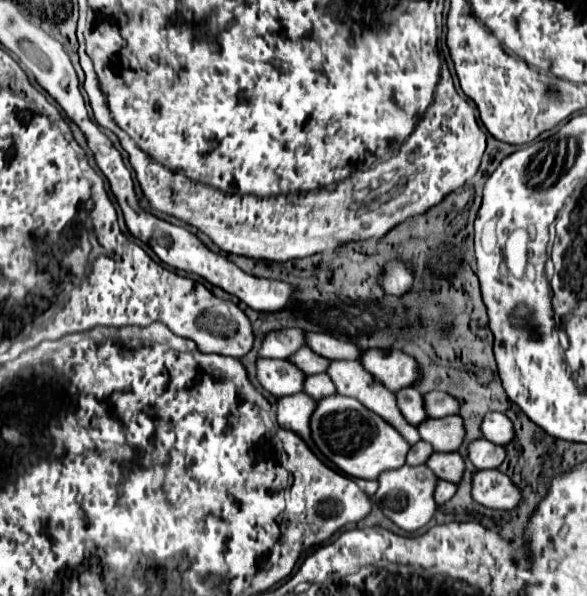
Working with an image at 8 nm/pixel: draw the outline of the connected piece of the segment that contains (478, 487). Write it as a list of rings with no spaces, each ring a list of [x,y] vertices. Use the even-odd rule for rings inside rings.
[[[497,469],[477,471],[471,479],[471,497],[489,509],[507,509],[515,507],[521,499],[517,487],[509,483],[507,475],[501,475]]]

